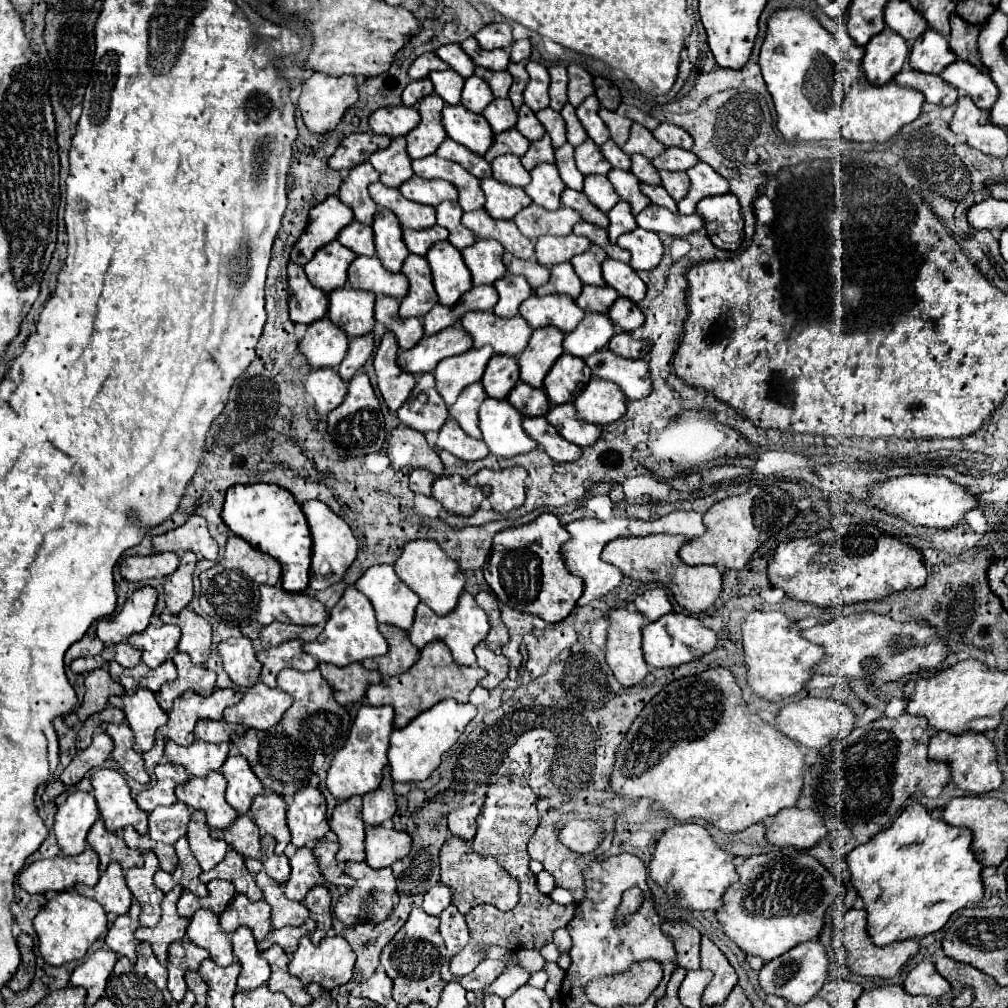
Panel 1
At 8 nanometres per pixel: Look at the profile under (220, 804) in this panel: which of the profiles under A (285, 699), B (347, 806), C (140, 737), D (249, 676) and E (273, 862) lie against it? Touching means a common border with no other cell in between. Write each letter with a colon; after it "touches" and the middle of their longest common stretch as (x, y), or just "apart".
A: apart
B: apart
C: apart
D: apart
E: apart

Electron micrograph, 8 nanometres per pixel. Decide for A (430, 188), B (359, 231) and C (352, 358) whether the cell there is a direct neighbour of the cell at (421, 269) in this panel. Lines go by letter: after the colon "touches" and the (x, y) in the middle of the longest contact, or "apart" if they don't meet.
A: apart
B: apart
C: apart

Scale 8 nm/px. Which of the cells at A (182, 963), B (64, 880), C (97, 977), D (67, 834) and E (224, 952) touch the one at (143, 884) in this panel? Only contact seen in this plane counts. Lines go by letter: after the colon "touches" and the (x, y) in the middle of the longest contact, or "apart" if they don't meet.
A: apart
B: apart
C: apart
D: apart
E: apart

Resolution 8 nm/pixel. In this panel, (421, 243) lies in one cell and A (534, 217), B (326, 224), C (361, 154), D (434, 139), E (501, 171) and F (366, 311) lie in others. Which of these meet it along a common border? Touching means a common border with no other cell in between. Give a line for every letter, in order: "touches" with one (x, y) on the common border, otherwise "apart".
A: apart
B: apart
C: apart
D: apart
E: apart
F: apart

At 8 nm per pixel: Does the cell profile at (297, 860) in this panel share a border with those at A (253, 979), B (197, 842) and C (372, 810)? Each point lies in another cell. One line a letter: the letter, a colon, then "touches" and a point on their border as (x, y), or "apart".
A: apart
B: apart
C: apart

